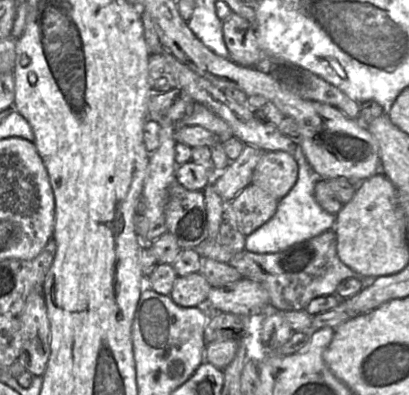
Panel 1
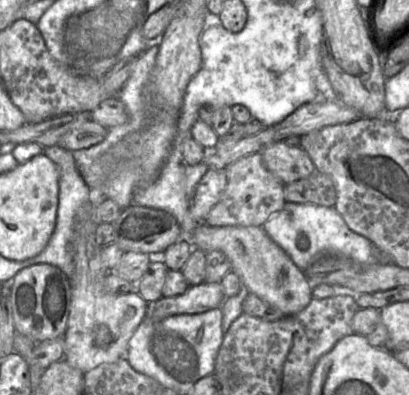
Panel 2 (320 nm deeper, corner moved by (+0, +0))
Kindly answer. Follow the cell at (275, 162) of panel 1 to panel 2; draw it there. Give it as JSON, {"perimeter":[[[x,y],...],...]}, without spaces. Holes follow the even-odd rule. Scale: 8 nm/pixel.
{"perimeter":[[[260,152],[233,162],[226,168],[227,185],[219,202],[210,210],[202,224],[209,226],[262,226],[270,215],[285,204],[285,184],[272,174]]]}

